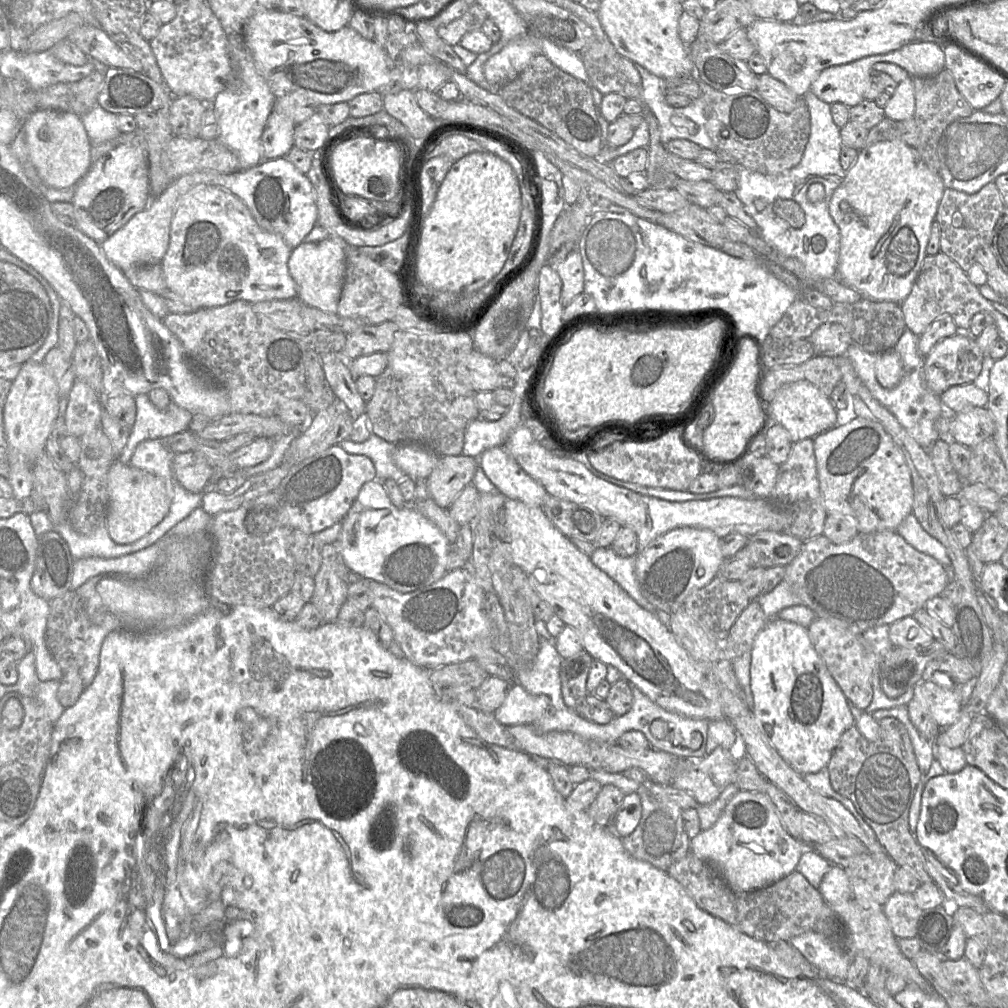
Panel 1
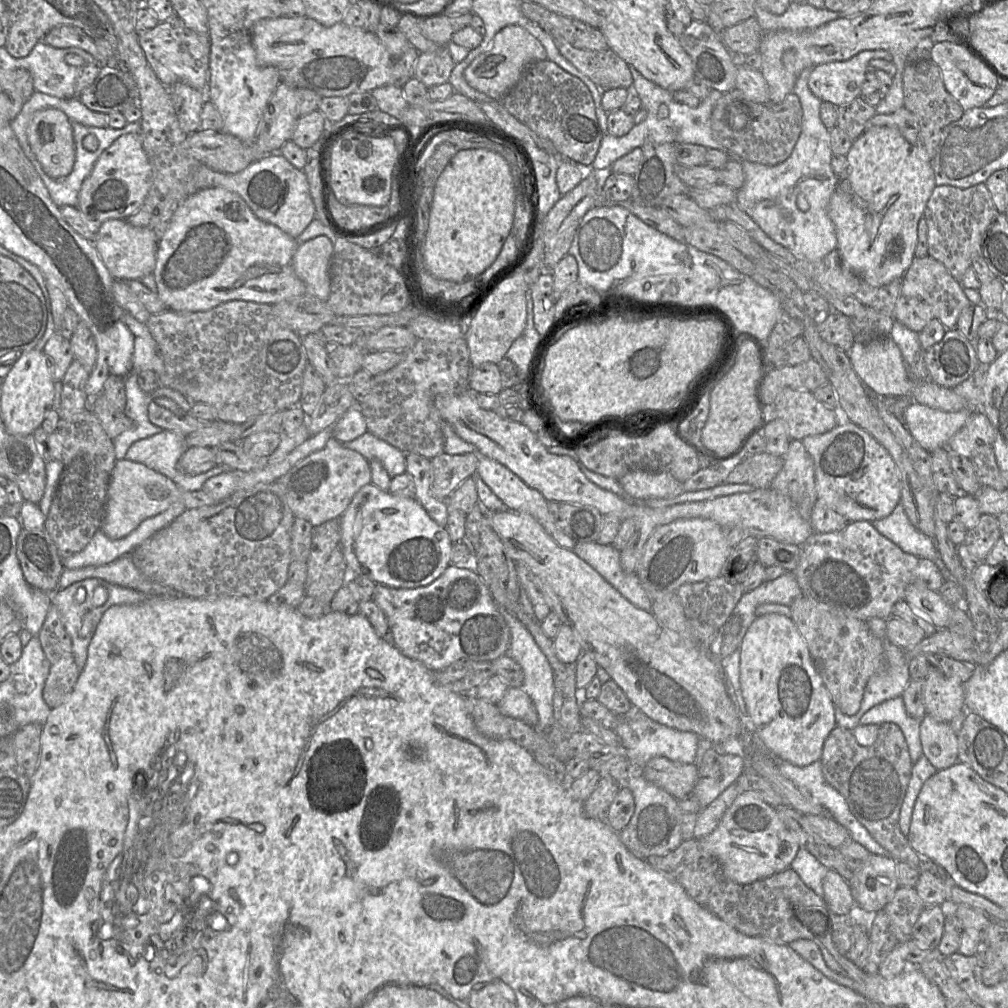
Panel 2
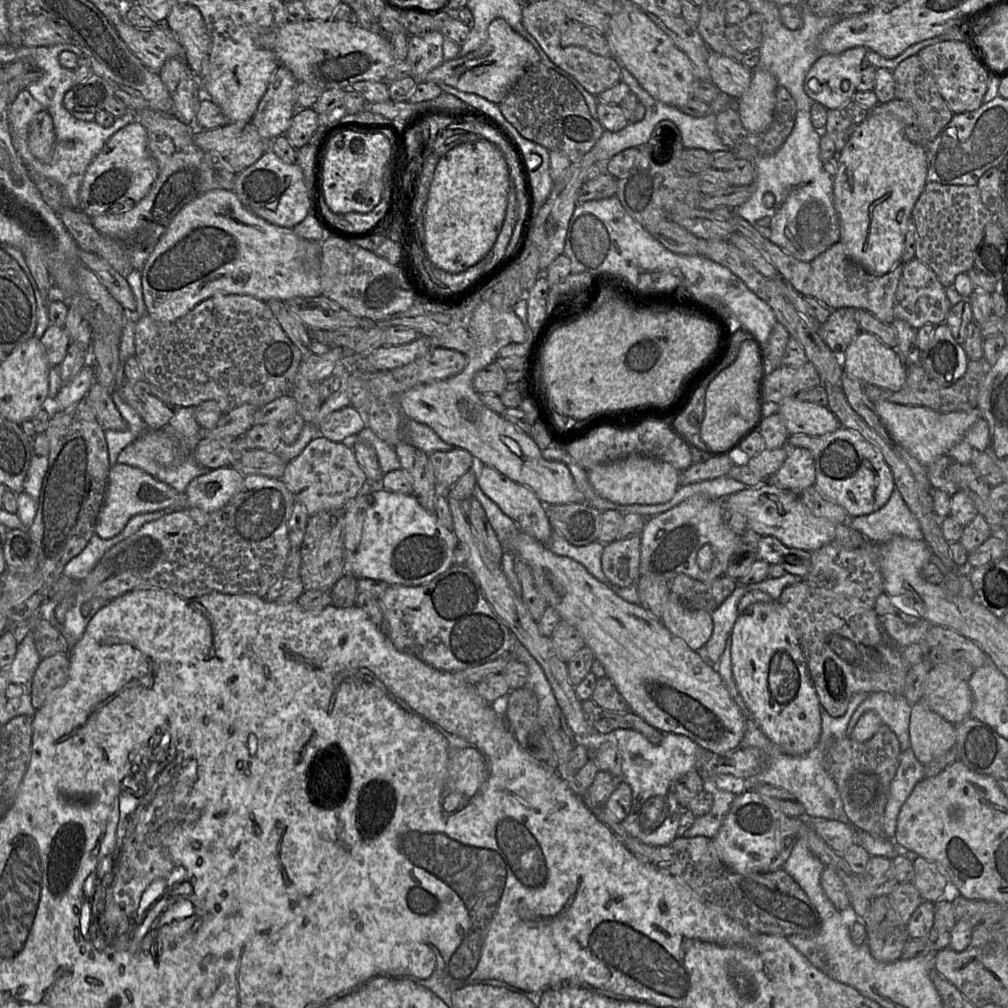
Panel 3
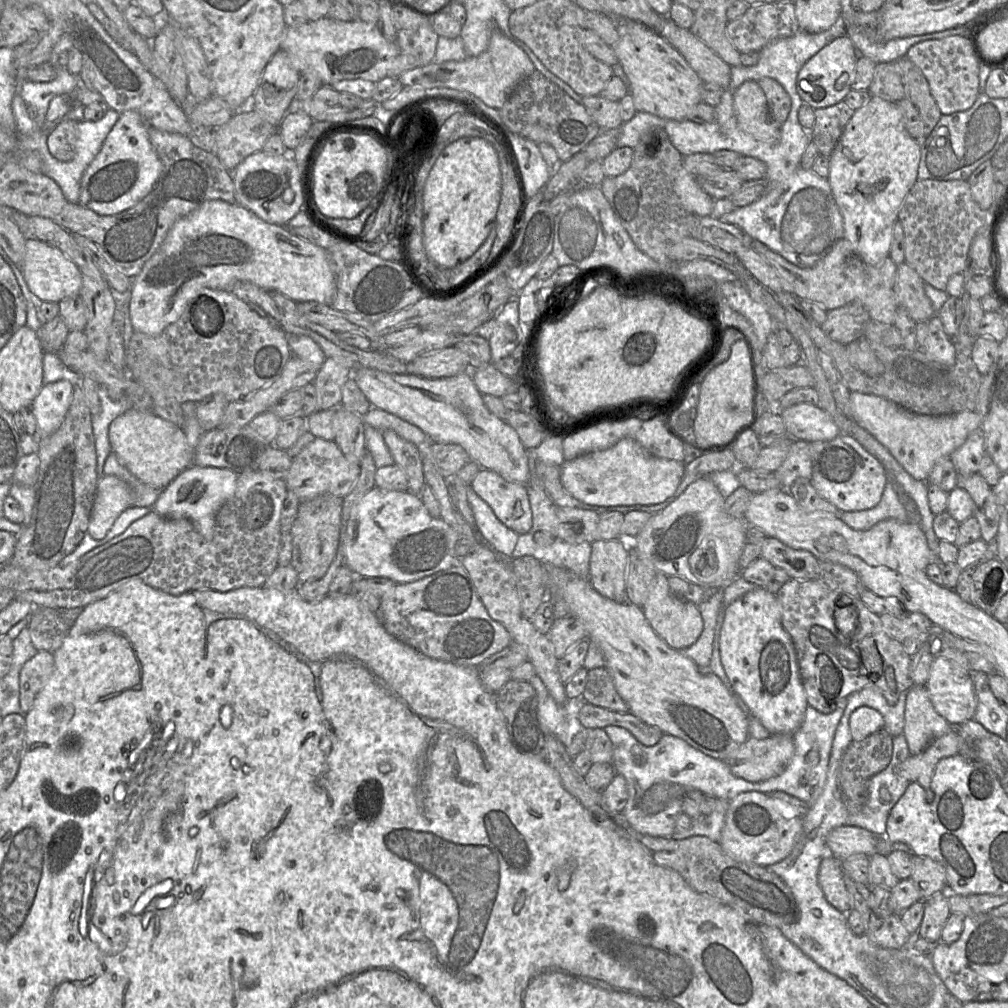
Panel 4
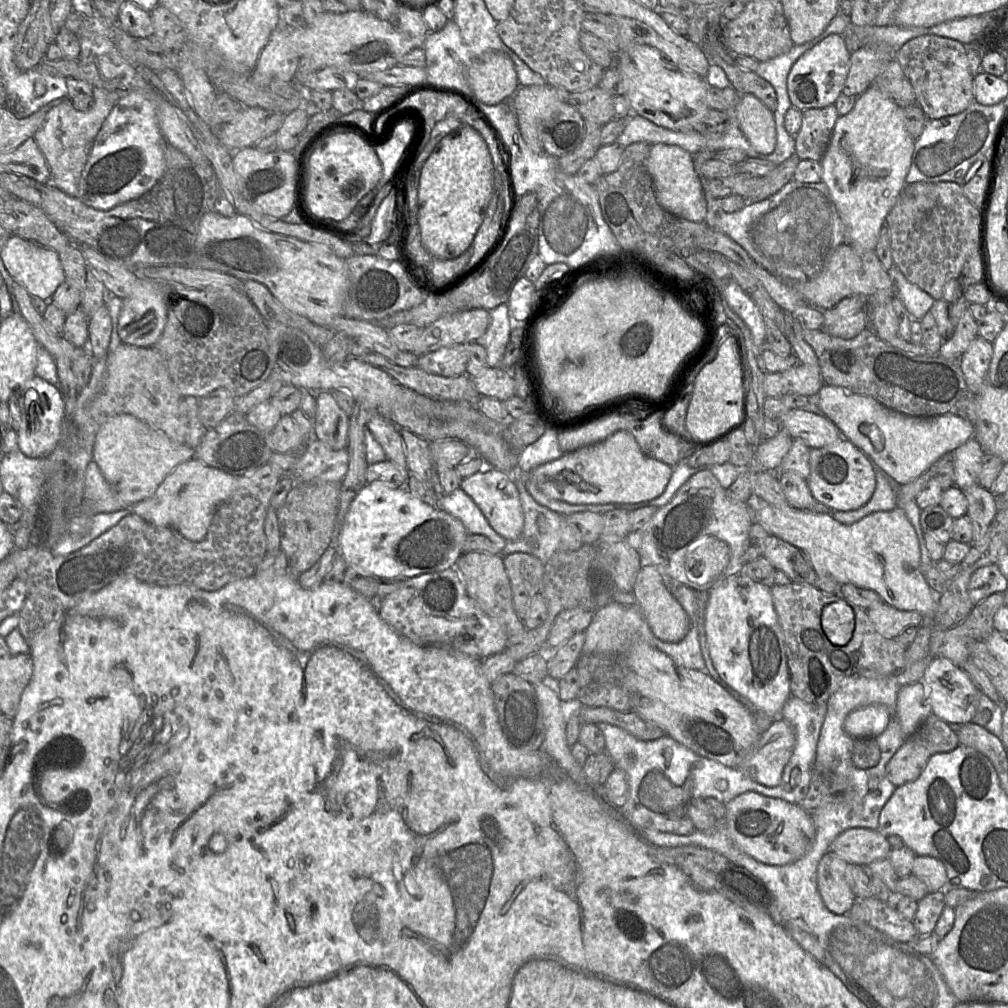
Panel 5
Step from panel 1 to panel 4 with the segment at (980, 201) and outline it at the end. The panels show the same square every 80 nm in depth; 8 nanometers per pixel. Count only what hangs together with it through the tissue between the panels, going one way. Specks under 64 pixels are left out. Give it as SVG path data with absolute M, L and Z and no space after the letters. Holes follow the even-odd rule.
M917 180L917 182L913 185L905 197L903 204L898 212L895 223L899 223L901 229L904 232L904 263L913 268L926 284L931 285L937 290L945 291L949 278L955 274L963 273L968 267L968 254L970 247L977 236L985 232L990 222L988 222L988 210L982 210L980 206L974 201L972 198L970 186L967 181Z

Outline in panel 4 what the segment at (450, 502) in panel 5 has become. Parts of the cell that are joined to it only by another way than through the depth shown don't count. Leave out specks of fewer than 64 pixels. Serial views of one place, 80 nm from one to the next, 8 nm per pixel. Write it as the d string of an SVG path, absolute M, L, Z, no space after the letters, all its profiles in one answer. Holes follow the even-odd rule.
M467 488L467 500L475 519L475 531L499 556L511 557L519 534L505 526L490 506L471 488Z

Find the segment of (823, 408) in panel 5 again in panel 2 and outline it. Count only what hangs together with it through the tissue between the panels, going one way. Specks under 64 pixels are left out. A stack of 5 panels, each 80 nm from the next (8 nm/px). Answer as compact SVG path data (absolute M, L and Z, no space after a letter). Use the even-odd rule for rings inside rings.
M913 403L903 413L903 421L912 437L921 447L933 452L946 446L977 409L969 408L947 412L930 406Z

